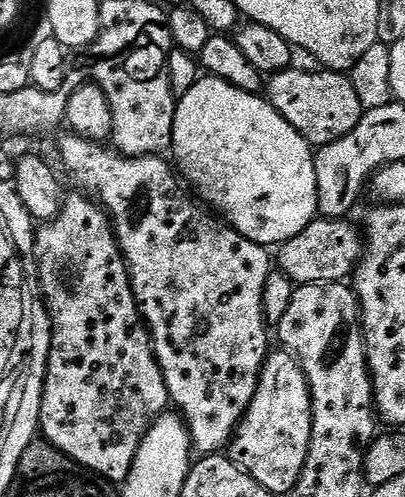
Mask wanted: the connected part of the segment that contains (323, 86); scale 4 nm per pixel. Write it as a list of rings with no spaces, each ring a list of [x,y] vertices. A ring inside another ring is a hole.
[[[328,69],[317,71],[278,71],[267,83],[267,98],[284,119],[306,139],[310,147],[320,149],[347,137],[359,125],[363,108],[350,80]]]

